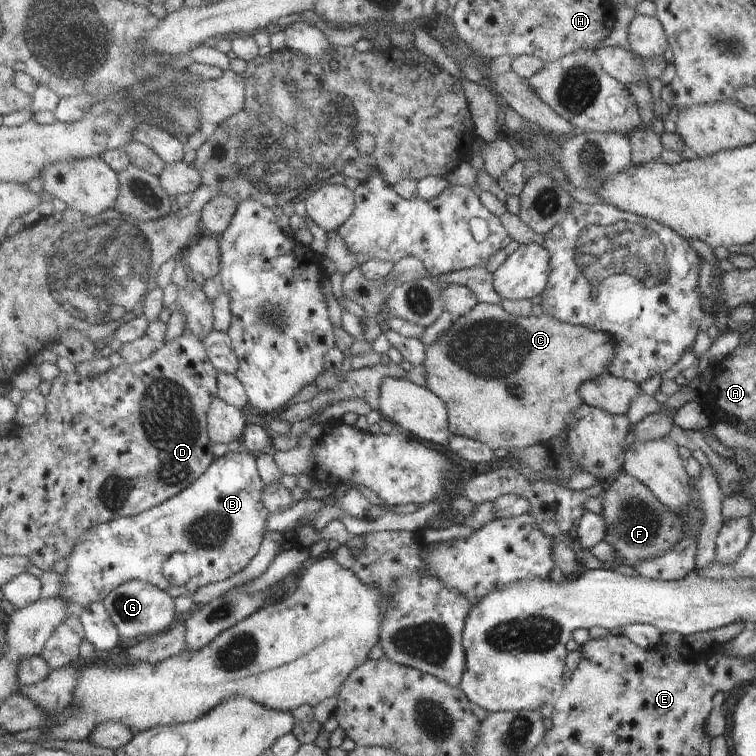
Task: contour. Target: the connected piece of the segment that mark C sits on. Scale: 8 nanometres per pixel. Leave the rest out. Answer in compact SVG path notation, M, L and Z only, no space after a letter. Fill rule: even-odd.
M480 303L465 316L454 319L453 326L447 330L435 344L426 347L426 358L423 362L425 367L425 378L427 378L427 388L433 391L448 406L450 418L450 431L453 435L465 436L483 444L487 444L493 450L499 449L527 449L539 444L546 444L554 437L559 437L563 430L567 428L567 418L583 404L583 397L580 395L580 388L583 382L593 380L597 376L603 376L608 372L609 360L615 356L617 342L613 336L600 330L591 330L585 326L571 326L563 324L550 314L543 313L541 316L534 314L528 317L516 317L509 314L502 305Z

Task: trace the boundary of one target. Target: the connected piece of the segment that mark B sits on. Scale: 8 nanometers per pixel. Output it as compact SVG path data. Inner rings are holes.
M240 449L233 453L229 451L219 457L209 466L208 472L203 474L197 482L182 490L173 498L159 504L143 514L119 518L107 524L91 526L77 542L69 556L68 569L63 575L63 587L58 595L73 602L83 609L91 602L103 602L117 586L133 580L141 580L169 592L173 598L191 597L199 588L227 580L249 566L253 556L257 556L259 546L267 533L267 516L271 514L264 504L263 494L267 485L263 484L259 470L257 470L256 455ZM175 552L183 554L197 554L199 564L203 566L201 574L195 574L184 586L171 586L169 580L163 576L163 564Z

